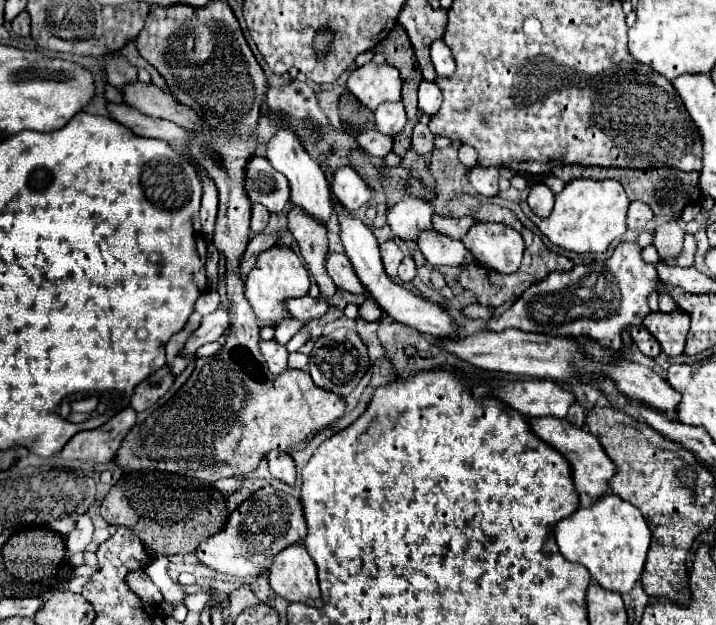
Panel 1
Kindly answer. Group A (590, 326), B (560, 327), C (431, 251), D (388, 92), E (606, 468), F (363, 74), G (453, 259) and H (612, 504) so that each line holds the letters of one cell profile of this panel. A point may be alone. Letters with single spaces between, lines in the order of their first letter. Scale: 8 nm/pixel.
A B
C G
D F
E
H

